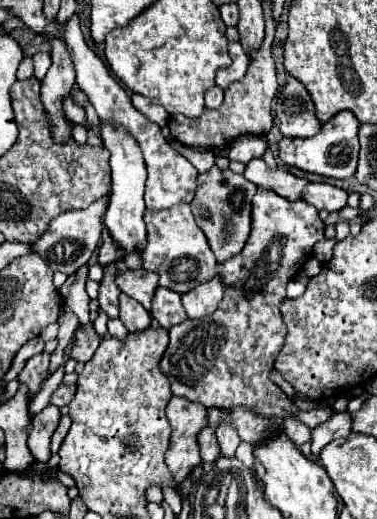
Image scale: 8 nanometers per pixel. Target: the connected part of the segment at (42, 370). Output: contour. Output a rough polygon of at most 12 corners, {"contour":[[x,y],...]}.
{"contour":[[33,355],[19,373],[19,385],[27,385],[29,399],[39,393],[49,377],[51,355]]}

